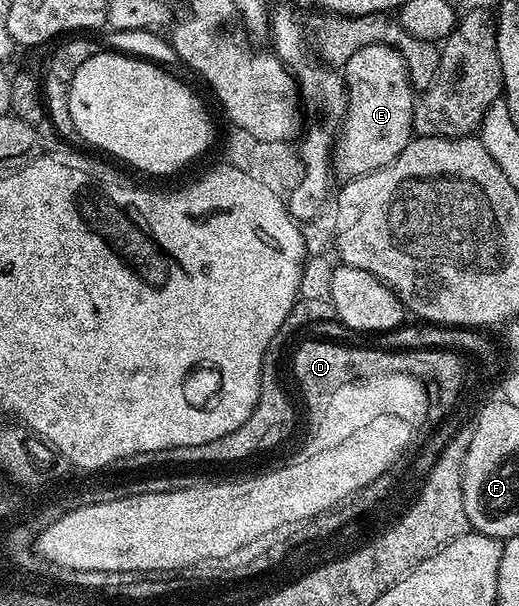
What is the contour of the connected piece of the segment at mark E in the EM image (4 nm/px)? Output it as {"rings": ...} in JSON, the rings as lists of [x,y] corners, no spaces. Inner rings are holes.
{"rings":[[[371,45],[362,47],[362,51],[354,51],[354,55],[350,55],[350,59],[342,67],[342,76],[344,86],[348,89],[348,110],[332,150],[332,168],[337,178],[351,179],[389,165],[391,161],[398,159],[398,155],[402,155],[404,148],[412,142],[414,90],[408,80],[406,59],[398,51],[394,51],[394,47],[385,45]]]}

